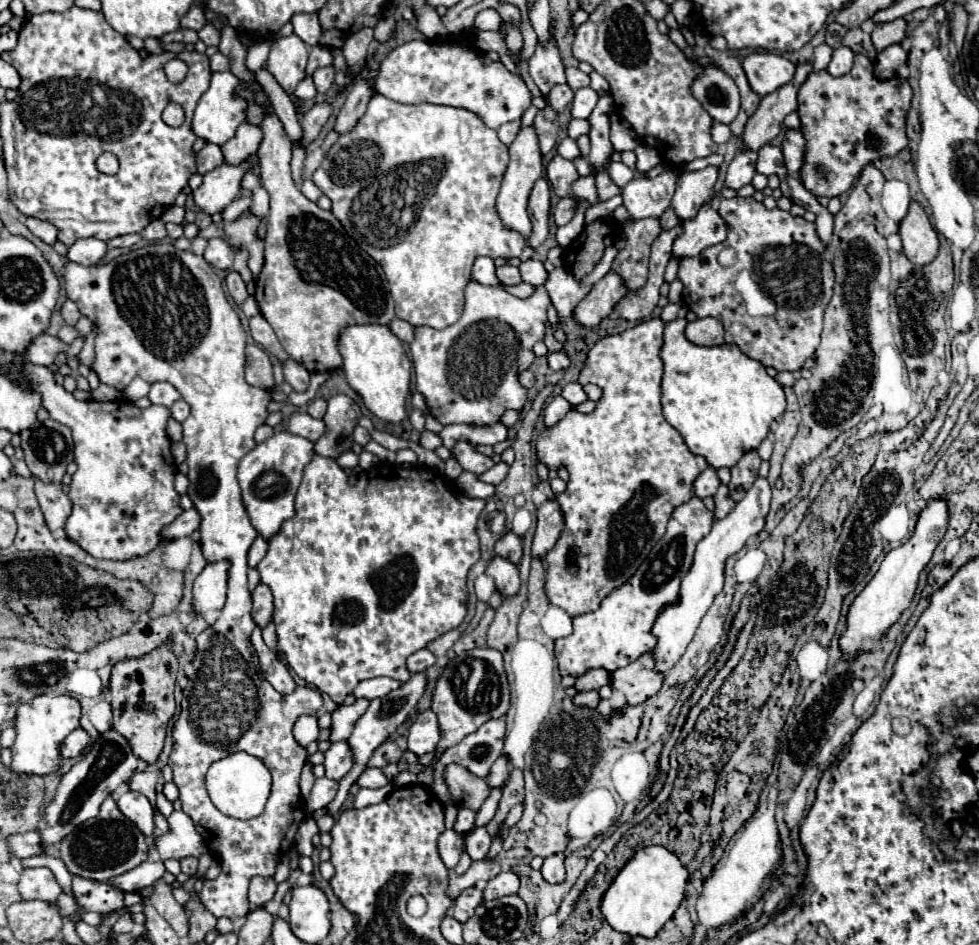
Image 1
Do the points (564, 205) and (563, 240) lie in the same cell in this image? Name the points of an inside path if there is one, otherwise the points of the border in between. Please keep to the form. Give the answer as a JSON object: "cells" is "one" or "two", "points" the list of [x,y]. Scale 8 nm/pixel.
{"cells":"two","points":[[555,228],[567,225],[569,221],[573,220],[573,217],[576,213],[577,200]]}

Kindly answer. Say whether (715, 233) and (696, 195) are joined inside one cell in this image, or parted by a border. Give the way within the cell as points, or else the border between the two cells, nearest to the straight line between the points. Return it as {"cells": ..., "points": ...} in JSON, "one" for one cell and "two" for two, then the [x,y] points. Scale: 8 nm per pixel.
{"cells":"two","points":[[683,222],[687,219],[692,219],[693,217],[695,217],[703,203],[706,203],[708,200],[713,200]]}

